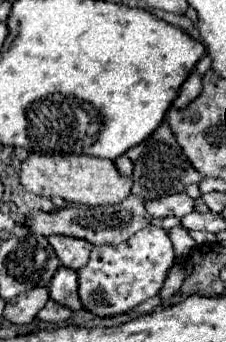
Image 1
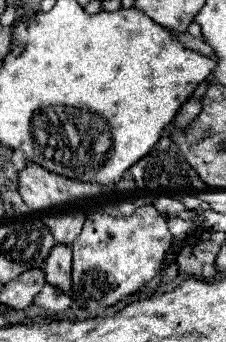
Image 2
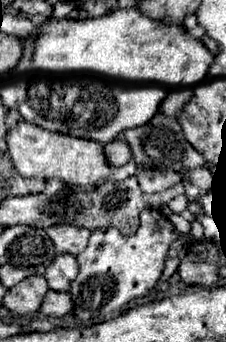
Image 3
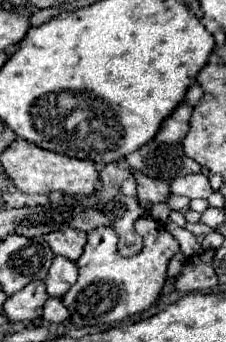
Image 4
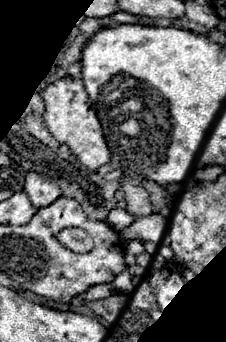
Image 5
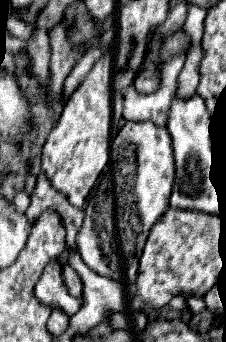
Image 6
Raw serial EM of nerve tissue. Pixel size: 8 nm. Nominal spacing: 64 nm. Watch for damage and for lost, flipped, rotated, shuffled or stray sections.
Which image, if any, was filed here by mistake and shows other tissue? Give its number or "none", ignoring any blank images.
6

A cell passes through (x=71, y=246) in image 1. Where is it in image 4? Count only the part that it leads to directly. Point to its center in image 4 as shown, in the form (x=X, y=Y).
(x=71, y=244)

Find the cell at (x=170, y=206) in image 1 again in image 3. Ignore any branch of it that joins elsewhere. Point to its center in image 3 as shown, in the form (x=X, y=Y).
(x=149, y=182)

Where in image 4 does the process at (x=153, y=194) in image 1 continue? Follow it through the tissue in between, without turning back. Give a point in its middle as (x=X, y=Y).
(x=163, y=161)

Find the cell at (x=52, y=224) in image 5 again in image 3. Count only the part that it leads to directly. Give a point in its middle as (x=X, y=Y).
(x=114, y=270)

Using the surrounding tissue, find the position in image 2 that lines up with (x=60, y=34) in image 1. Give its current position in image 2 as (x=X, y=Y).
(x=63, y=45)

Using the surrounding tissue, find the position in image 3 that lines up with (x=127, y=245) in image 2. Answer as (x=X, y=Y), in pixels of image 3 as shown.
(x=131, y=254)

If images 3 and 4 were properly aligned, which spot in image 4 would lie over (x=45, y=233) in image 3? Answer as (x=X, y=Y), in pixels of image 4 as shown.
(x=45, y=242)

